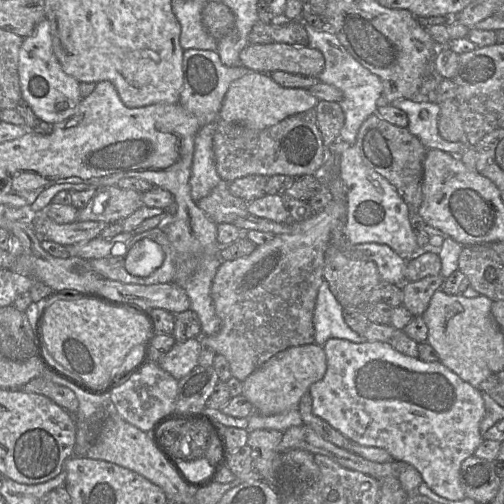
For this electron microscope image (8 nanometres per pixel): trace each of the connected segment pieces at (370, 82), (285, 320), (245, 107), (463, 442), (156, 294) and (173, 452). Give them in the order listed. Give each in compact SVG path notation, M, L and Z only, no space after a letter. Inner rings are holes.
M304 23L304 27L307 31L308 37L309 37L309 43L308 46L311 48L318 49L322 52L324 58L325 58L325 67L322 73L318 76L321 83L326 83L332 86L335 86L339 90L342 91L343 96L342 100L339 102L340 106L344 112L345 115L345 121L344 125L340 132L340 139L341 141L344 141L348 145L353 145L356 142L356 138L358 135L358 131L363 124L363 122L371 115L377 113L378 105L377 102L381 98L383 94L384 84L382 80L375 74L373 74L371 71L369 71L367 68L365 68L363 65L361 65L339 42L335 34L330 31L329 29L321 29L318 30L312 26L310 26L308 23Z
M332 200L322 211L313 213L313 215L307 219L294 221L293 226L288 233L275 235L270 242L258 246L250 255L232 261L223 261L221 263L211 287L211 295L215 312L220 320L220 328L216 334L207 337L207 343L215 350L216 354L221 354L228 360L232 377L243 382L258 367L277 353L290 347L314 343L314 309L319 287L324 280L325 253L330 244L331 232L336 225L336 220L343 217L347 217L347 203Z
M251 71L230 84L219 118L252 129L263 130L289 116L315 108L318 102L319 100L308 89L286 88L277 84L268 73Z
M331 338L323 347L326 355L327 370L323 378L315 382L309 389L314 413L342 435L359 445L383 448L390 453L395 461L405 462L413 466L421 474L423 482L437 495L452 501L465 499L466 496L459 481L460 467L466 458L474 454L483 441L483 436L480 433L480 423L485 415L485 405L480 389L462 380L440 361L425 362L419 358L406 356L396 351L389 343L379 341L354 343L344 339Z
M102 279L102 287L93 293L114 303L135 305L145 311L160 308L176 315L190 309L185 289L174 282L140 285Z
M204 420L168 421L157 430L158 441L175 466L174 462L191 462L206 458L216 463L221 447L211 425Z

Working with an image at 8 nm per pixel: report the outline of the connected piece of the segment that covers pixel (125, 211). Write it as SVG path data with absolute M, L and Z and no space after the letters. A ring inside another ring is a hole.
M101 186L96 189L88 204L78 209L76 221L123 221L143 206L142 194L118 186Z

